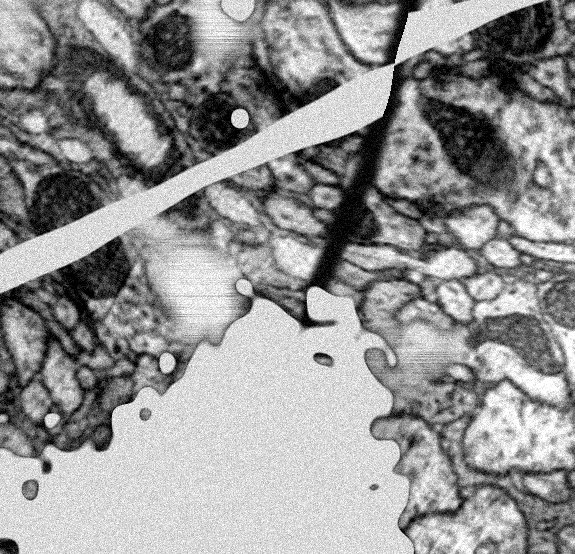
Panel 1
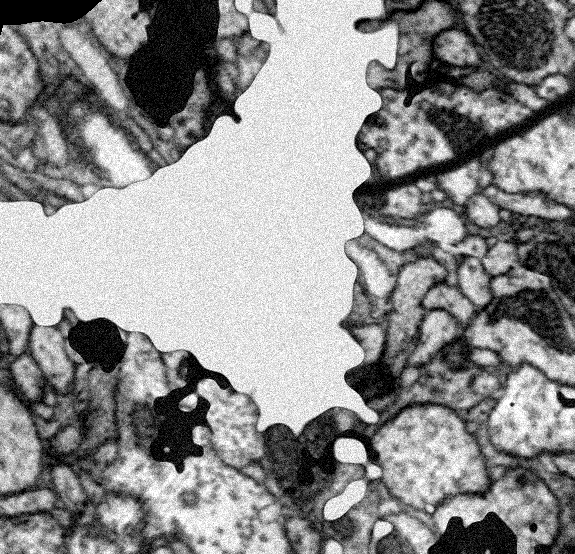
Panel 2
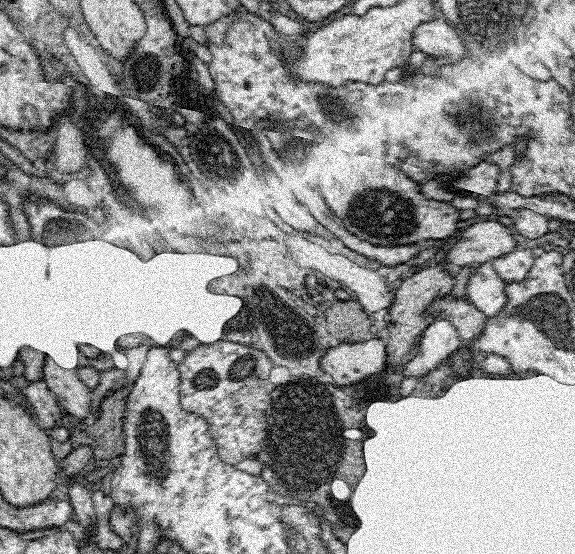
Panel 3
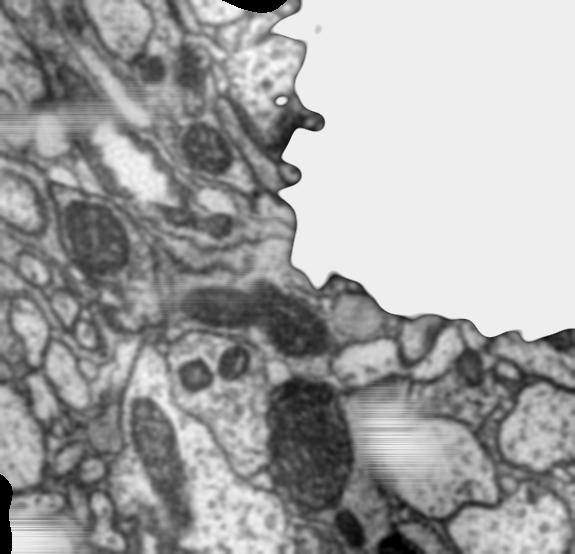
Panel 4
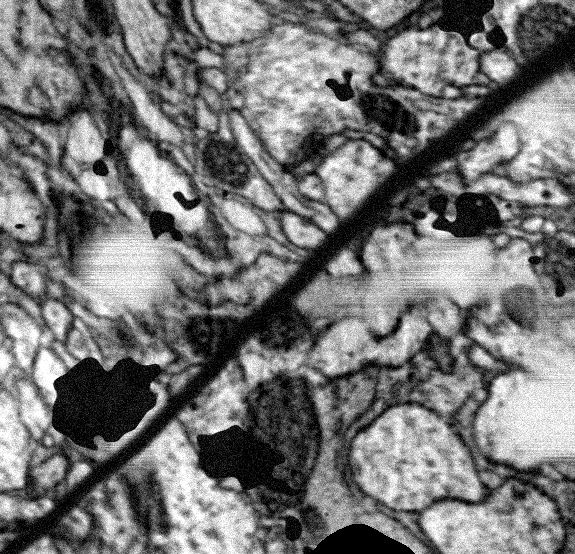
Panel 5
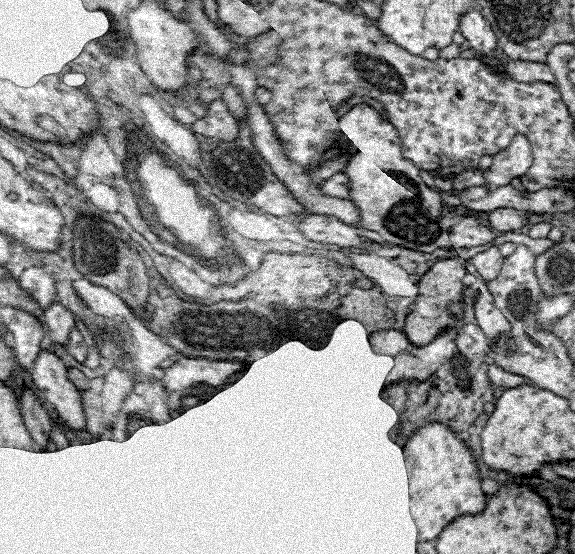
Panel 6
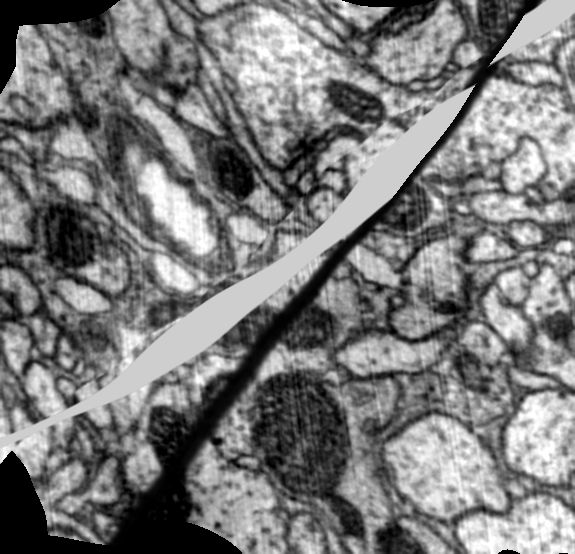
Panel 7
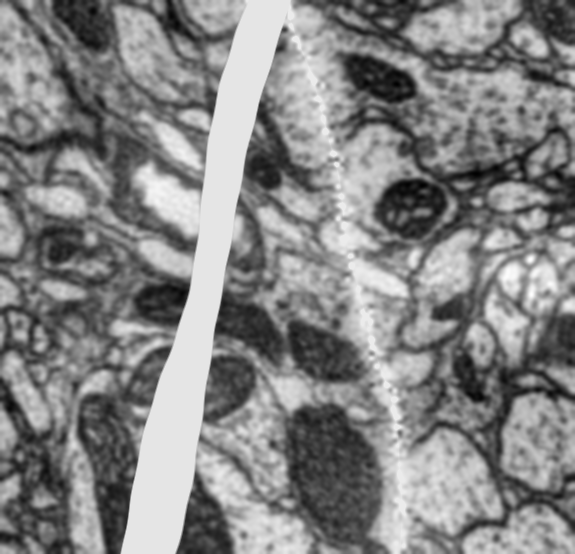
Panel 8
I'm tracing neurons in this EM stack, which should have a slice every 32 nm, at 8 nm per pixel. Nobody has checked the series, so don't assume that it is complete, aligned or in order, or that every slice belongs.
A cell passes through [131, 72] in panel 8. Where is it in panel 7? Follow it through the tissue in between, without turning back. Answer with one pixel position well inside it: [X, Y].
[142, 31]

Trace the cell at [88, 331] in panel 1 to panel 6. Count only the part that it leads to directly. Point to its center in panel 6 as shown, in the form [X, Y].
[77, 347]

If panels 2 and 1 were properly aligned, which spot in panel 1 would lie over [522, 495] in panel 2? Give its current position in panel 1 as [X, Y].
[493, 516]

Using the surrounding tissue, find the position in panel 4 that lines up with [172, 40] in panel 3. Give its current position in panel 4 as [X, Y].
[184, 40]

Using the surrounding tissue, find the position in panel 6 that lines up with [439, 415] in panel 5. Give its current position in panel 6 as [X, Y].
[453, 431]

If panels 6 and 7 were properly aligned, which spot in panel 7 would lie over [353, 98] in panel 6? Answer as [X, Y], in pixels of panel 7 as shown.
[332, 128]

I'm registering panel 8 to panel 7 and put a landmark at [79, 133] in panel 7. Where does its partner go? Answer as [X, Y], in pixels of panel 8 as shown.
[75, 145]

